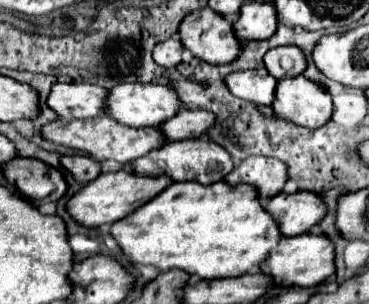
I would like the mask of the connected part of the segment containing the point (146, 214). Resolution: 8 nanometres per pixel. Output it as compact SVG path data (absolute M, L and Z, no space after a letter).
M225 180L209 186L173 182L155 200L111 224L109 234L135 264L153 264L161 272L179 268L205 280L257 272L283 238L275 218L255 198L255 188L251 184L231 186Z

